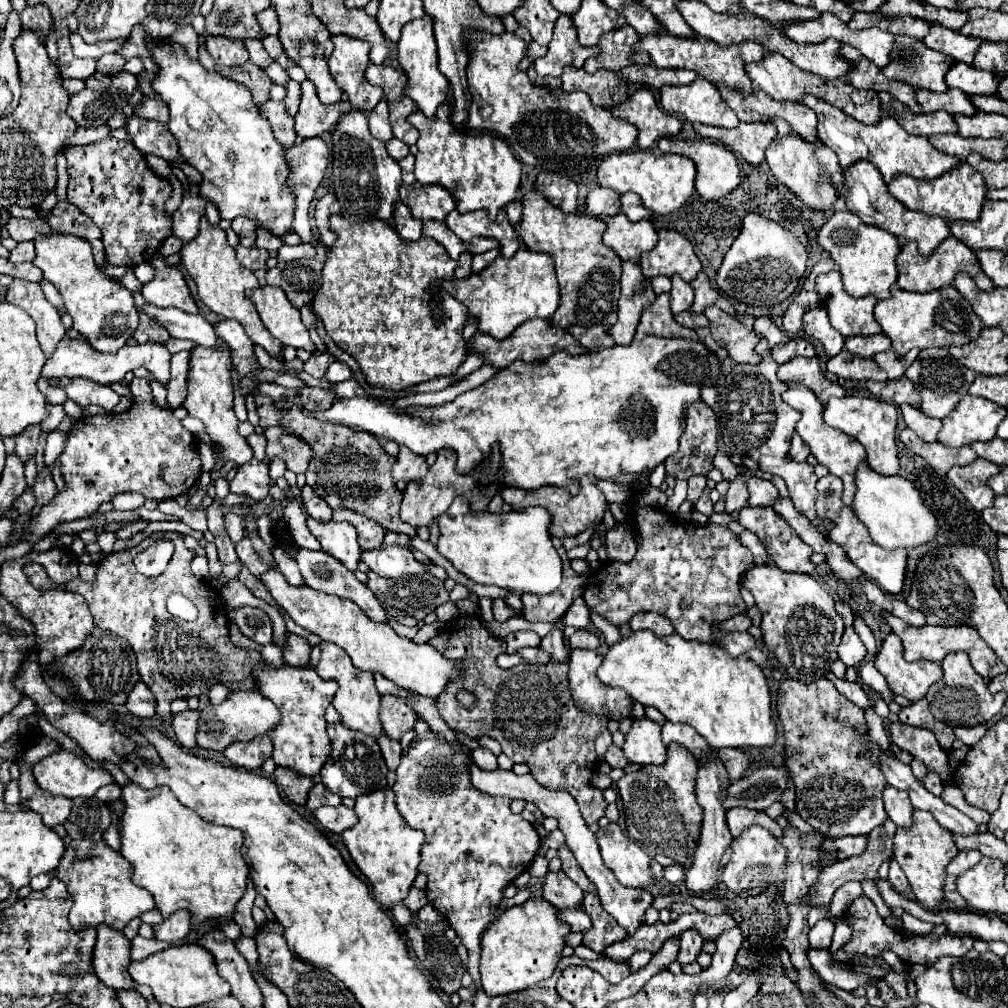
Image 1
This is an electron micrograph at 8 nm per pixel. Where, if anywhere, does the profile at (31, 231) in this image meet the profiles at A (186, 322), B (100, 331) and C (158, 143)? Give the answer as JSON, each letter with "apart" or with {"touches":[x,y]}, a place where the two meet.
{"A":"apart","B":{"touches":[42,233]},"C":"apart"}

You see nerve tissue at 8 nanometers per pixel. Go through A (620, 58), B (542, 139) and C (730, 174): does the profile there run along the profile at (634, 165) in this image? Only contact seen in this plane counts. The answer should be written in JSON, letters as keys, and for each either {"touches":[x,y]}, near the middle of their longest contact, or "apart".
{"A":"apart","B":{"touches":[602,161]},"C":{"touches":[686,157]}}

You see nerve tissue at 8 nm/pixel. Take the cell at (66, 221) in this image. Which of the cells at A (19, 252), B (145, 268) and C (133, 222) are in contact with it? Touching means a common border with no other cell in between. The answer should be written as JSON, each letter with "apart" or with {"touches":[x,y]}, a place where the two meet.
{"A":"apart","B":"apart","C":{"touches":[94,223]}}

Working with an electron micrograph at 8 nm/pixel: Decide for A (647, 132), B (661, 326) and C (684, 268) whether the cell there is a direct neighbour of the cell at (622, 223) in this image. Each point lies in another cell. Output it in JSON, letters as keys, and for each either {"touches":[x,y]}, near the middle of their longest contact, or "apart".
{"A":"apart","B":"apart","C":{"touches":[652,248]}}

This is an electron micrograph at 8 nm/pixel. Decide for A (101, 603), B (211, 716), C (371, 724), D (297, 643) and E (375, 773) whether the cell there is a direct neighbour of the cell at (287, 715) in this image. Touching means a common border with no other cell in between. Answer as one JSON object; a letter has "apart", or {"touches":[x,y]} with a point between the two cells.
{"A":{"touches":[252,676]},"B":{"touches":[274,705]},"C":{"touches":[328,678]},"D":{"touches":[295,665]},"E":{"touches":[330,747]}}

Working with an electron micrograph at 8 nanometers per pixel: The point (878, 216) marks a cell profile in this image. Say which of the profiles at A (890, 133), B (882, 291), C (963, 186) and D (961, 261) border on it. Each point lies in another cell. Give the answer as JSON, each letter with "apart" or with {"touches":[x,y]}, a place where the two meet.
{"A":{"touches":[873,164]},"B":{"touches":[870,224]},"C":{"touches":[913,209]},"D":{"touches":[919,250]}}

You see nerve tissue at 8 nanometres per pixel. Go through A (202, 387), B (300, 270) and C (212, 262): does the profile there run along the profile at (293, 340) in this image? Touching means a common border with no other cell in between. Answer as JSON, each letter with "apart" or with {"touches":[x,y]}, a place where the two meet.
{"A":"apart","B":{"touches":[286,294]},"C":{"touches":[261,319]}}

